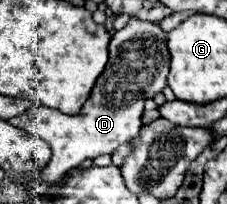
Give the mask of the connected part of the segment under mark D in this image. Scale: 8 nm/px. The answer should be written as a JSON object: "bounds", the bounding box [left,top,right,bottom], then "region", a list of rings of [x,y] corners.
{"bounds":[25,17,169,181],"region":[[[131,17],[129,23],[113,35],[109,43],[109,63],[99,75],[93,93],[79,115],[65,115],[45,105],[35,105],[27,113],[29,123],[25,129],[31,135],[45,139],[53,151],[49,165],[37,175],[41,181],[59,181],[85,159],[95,159],[105,153],[111,155],[121,143],[139,135],[145,99],[161,93],[167,85],[169,49],[165,39],[167,33],[157,23]]]}

